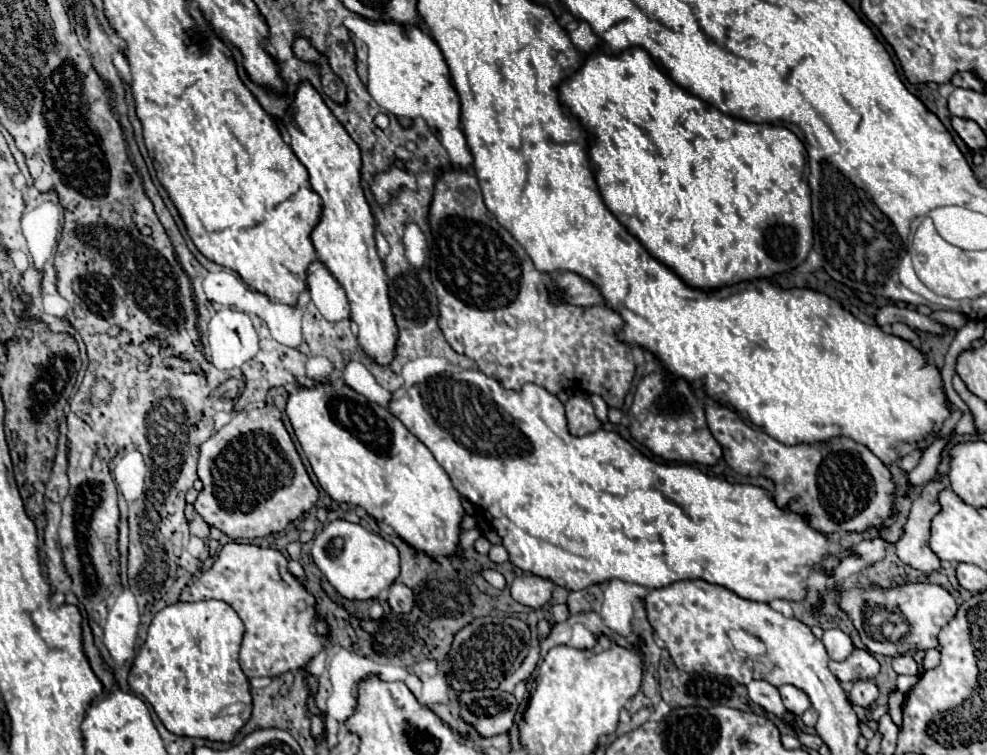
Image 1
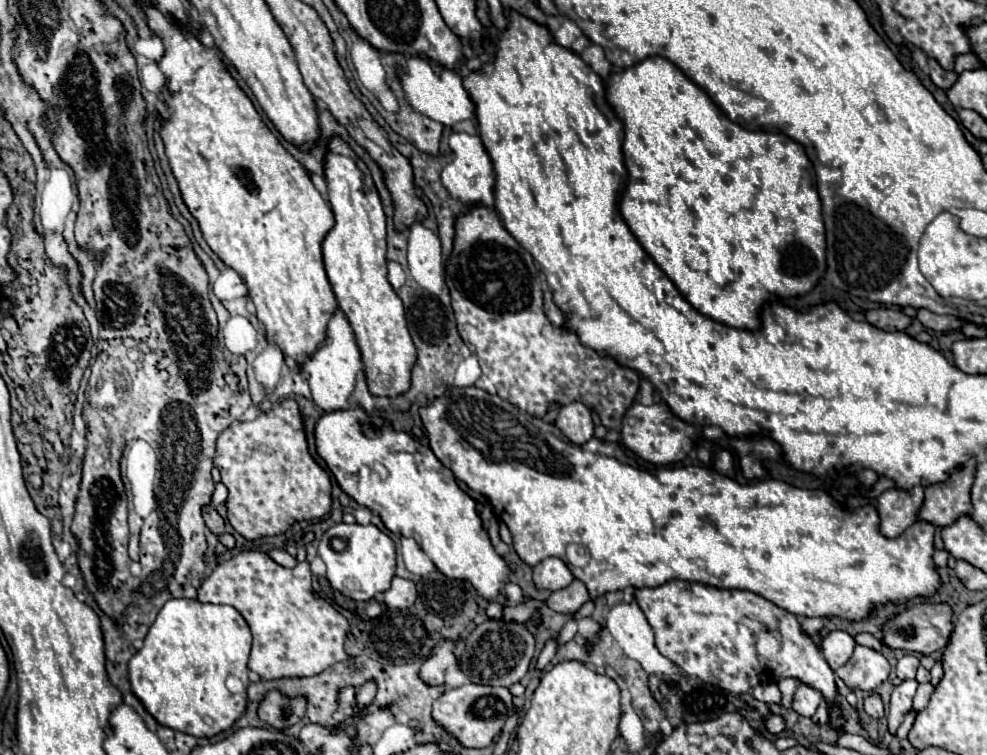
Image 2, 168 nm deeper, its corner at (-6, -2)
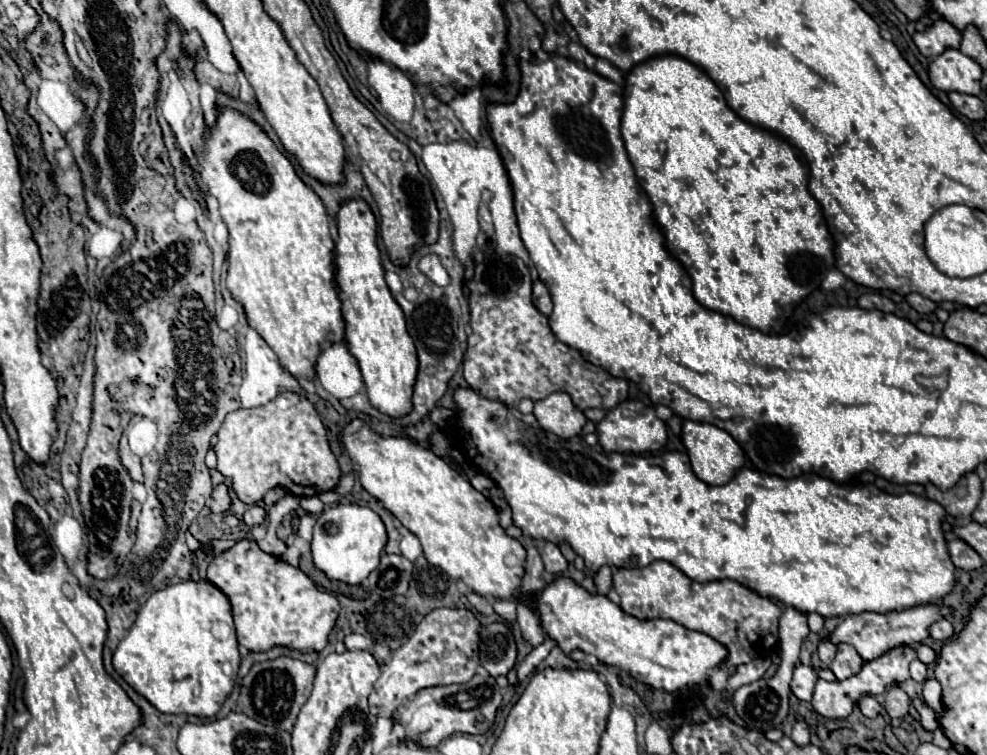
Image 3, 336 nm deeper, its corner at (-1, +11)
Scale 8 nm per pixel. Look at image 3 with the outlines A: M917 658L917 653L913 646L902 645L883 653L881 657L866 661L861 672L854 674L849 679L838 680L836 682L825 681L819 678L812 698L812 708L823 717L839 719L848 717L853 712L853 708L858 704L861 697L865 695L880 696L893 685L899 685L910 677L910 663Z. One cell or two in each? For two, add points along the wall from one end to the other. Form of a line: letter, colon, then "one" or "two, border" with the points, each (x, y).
A: one

